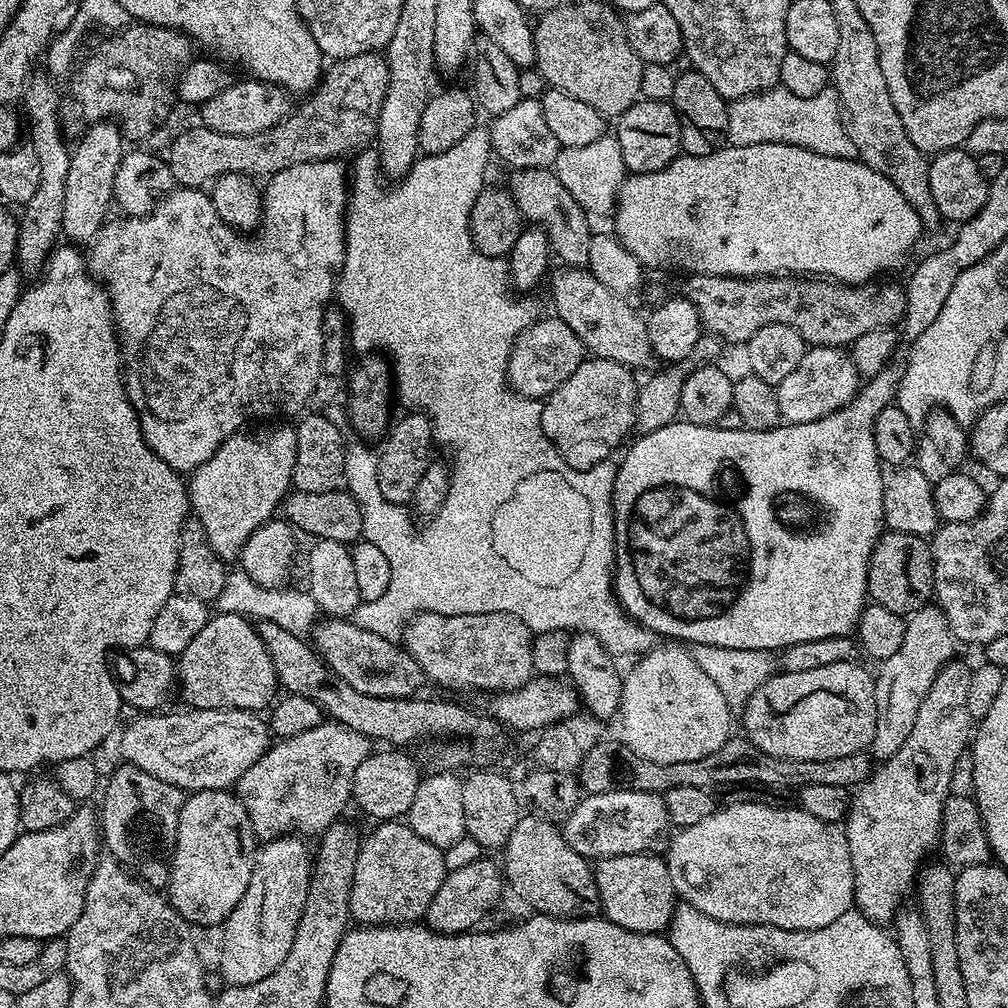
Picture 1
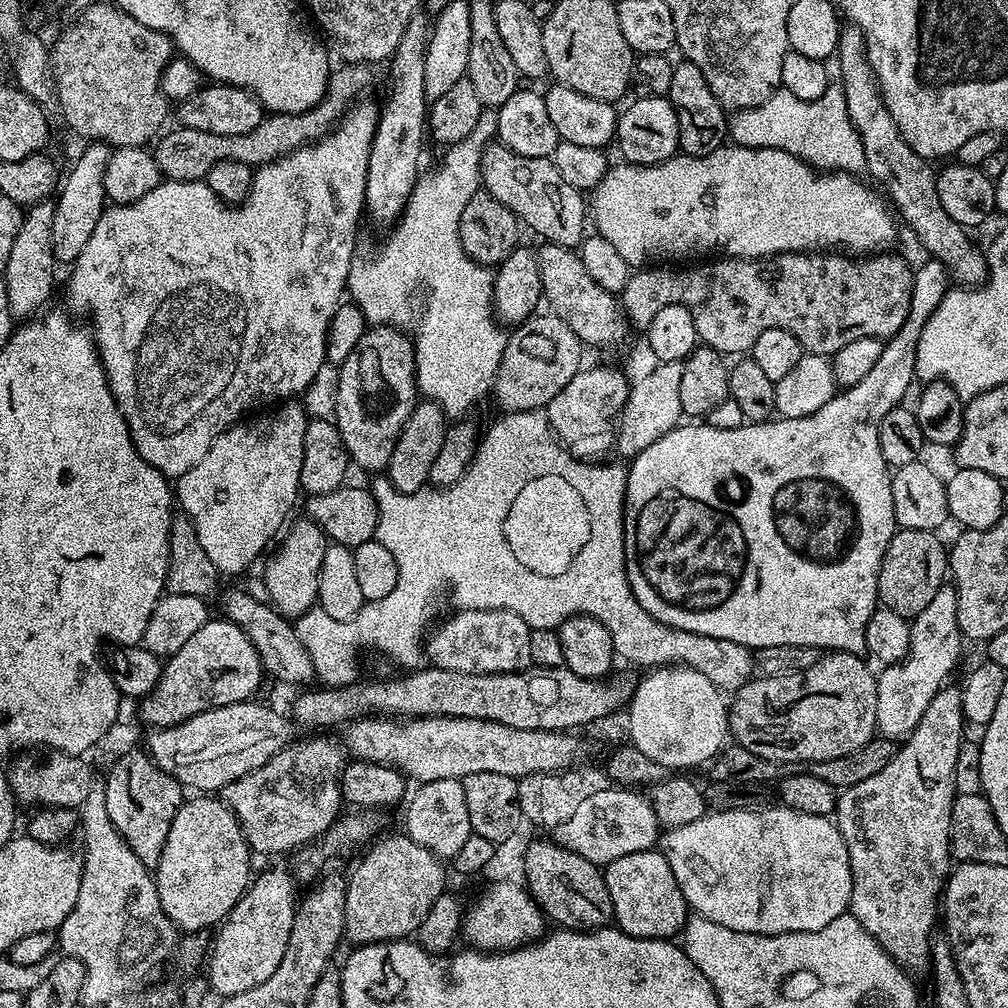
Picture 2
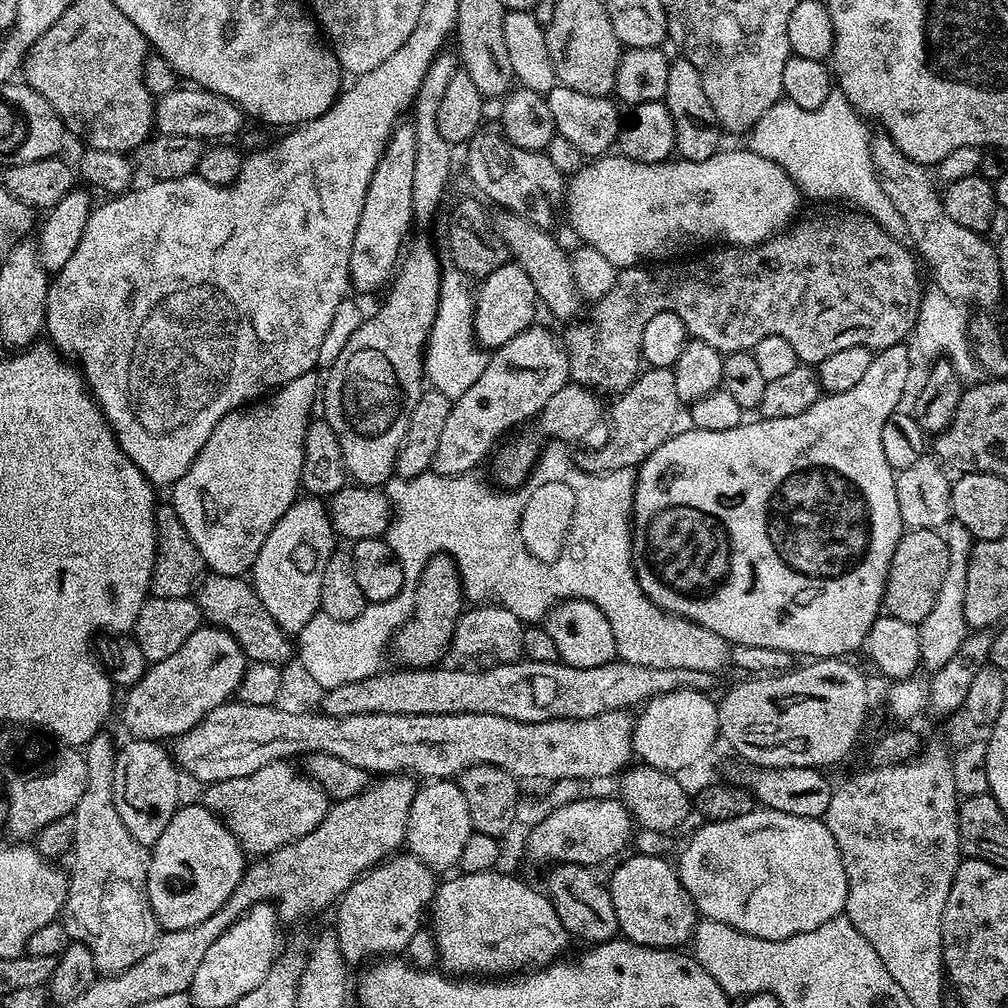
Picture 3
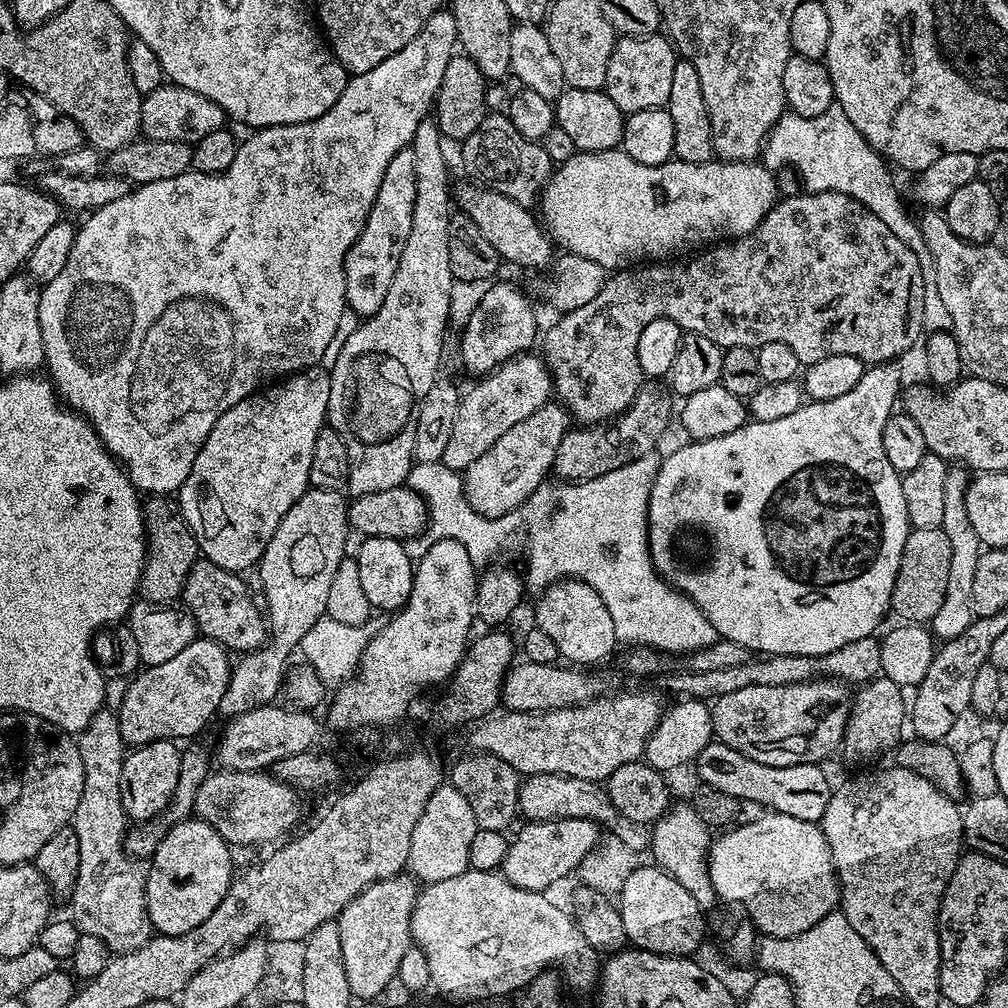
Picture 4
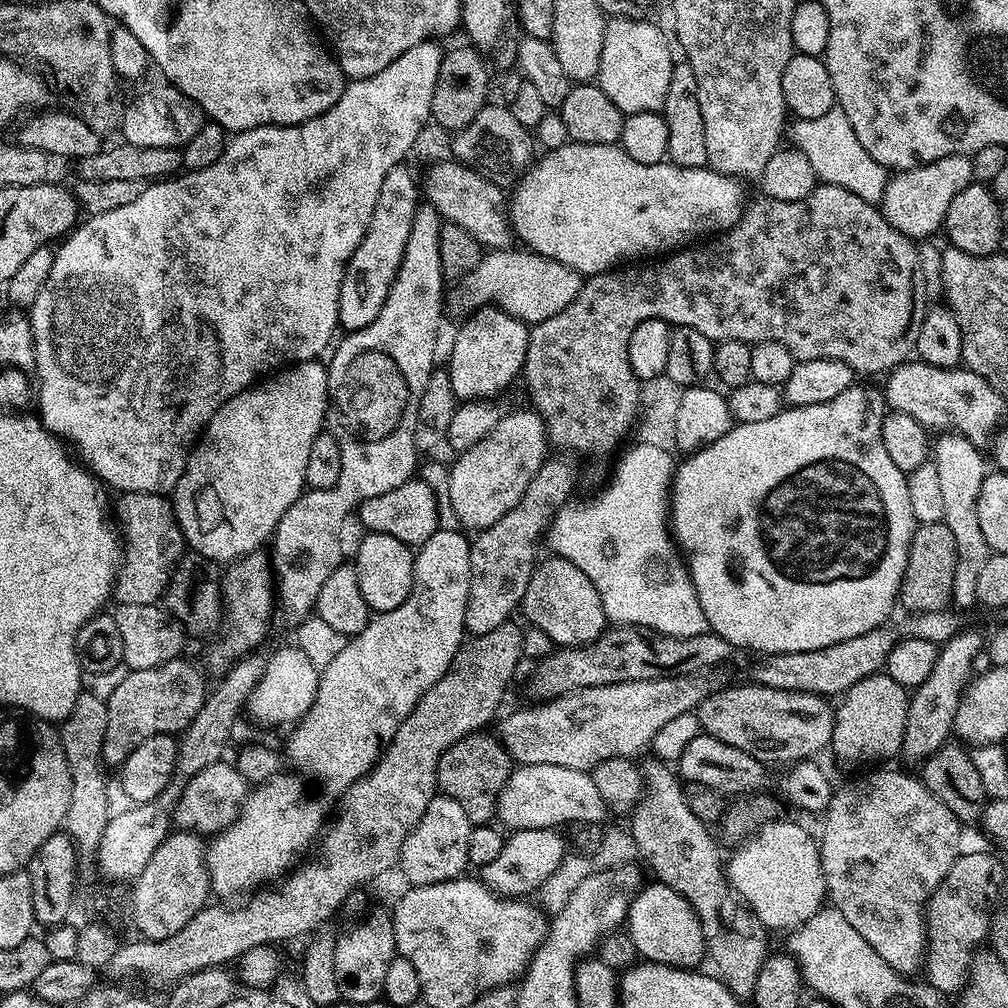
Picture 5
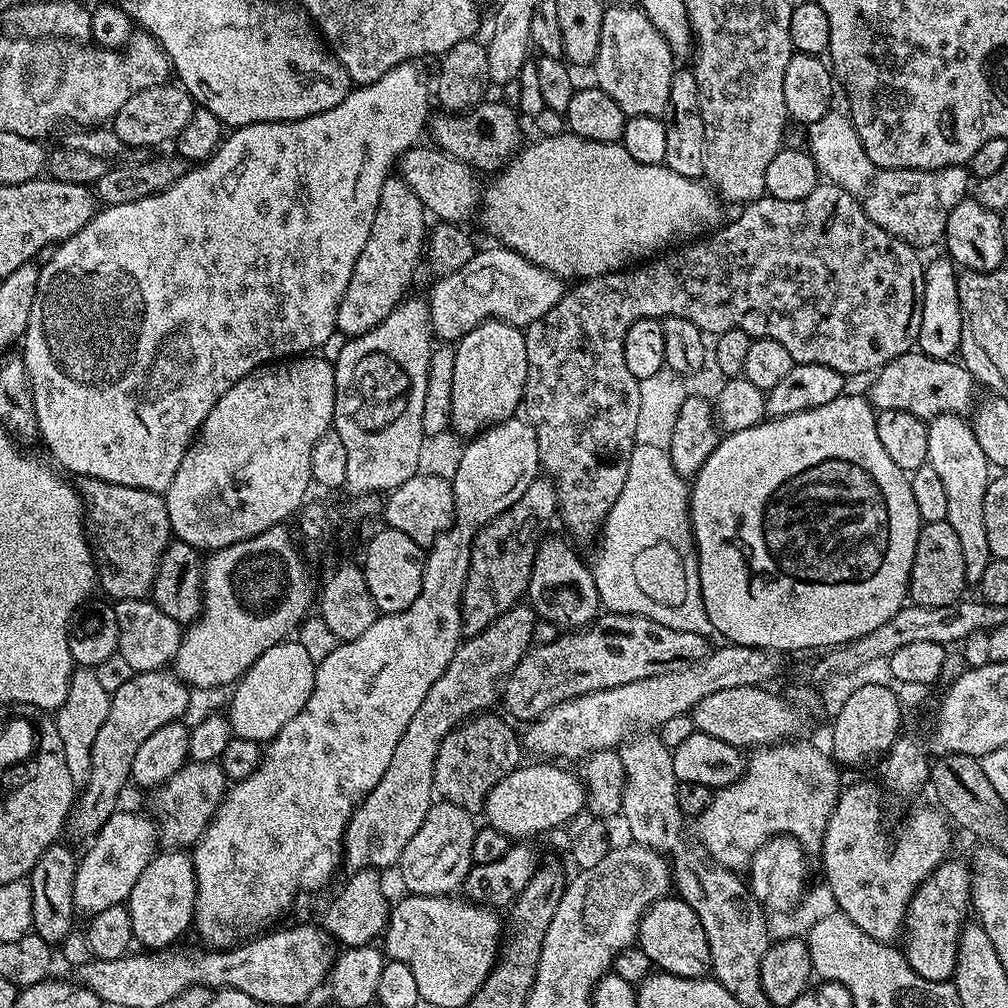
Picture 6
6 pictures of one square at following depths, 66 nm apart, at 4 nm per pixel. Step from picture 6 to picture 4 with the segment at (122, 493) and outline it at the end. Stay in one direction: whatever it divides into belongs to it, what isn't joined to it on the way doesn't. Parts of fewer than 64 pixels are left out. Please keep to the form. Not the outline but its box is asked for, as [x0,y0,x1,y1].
[142,496,198,605]

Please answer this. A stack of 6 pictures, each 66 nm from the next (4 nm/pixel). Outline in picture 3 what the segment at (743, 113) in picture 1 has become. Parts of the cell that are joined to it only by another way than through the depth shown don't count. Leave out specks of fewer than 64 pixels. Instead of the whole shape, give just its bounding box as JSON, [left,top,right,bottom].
[747,90,911,245]

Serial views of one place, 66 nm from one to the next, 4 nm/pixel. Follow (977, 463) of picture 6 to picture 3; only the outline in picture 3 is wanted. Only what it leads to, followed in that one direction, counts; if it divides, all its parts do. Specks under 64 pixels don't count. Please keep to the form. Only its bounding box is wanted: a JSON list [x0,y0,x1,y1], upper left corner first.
[920,522,974,673]

